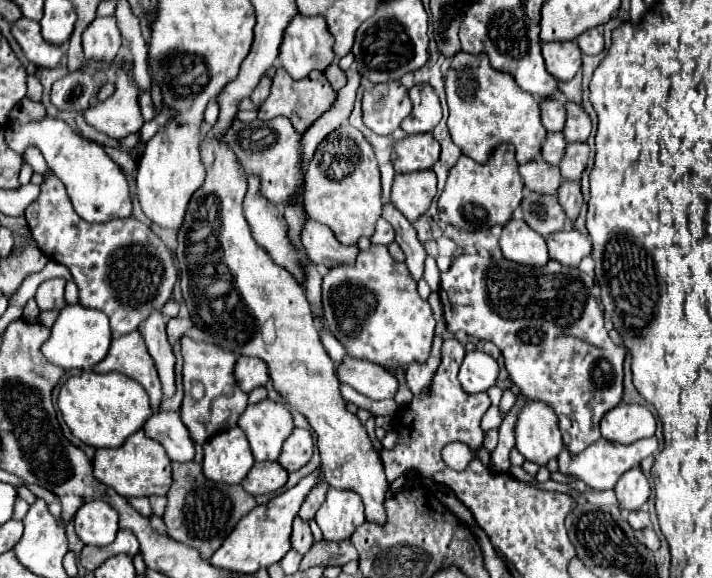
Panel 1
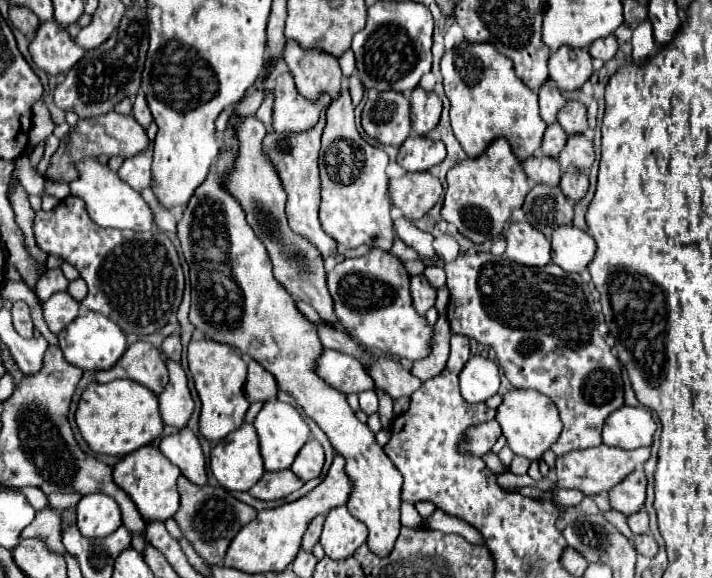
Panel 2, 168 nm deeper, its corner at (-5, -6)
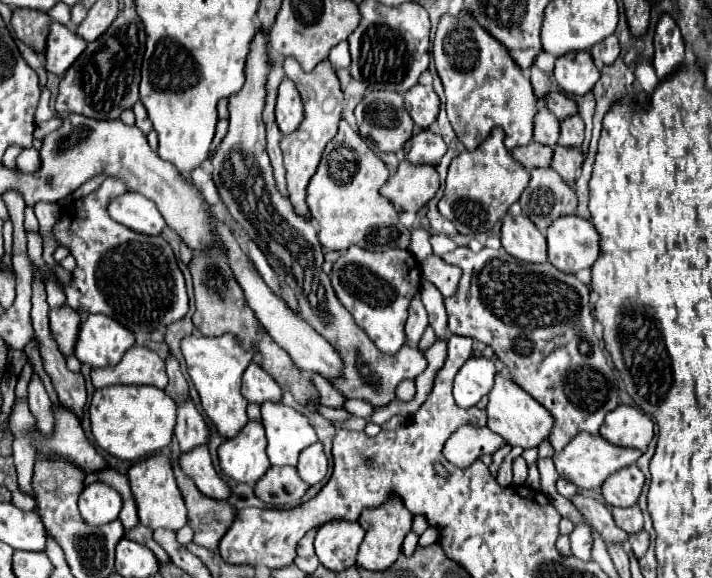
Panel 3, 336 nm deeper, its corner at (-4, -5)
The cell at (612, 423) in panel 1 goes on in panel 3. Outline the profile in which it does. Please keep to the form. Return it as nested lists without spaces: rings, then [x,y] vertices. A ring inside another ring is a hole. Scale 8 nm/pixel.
[[[620,404],[606,414],[600,436],[614,446],[628,446],[644,452],[654,436],[654,424],[640,408]]]

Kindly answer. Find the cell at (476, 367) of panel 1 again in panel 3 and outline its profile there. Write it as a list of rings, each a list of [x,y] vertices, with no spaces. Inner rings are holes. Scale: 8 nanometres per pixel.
[[[472,356],[460,368],[454,378],[454,400],[460,408],[474,406],[482,396],[492,390],[494,384],[494,362],[484,356]]]

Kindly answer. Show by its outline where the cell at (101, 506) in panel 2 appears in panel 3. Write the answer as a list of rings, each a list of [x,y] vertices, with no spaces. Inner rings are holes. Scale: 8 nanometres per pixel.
[[[94,482],[82,490],[78,508],[82,518],[90,526],[104,526],[106,522],[112,522],[118,518],[118,512],[122,508],[122,498],[108,484]]]

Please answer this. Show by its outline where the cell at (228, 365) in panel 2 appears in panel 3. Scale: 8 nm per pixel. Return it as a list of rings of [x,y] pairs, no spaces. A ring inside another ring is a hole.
[[[224,334],[218,338],[186,336],[182,340],[182,354],[188,366],[188,374],[200,394],[200,404],[206,416],[212,420],[212,424],[216,426],[222,438],[236,436],[242,430],[242,426],[246,426],[248,422],[248,416],[246,416],[248,402],[240,394],[240,378],[246,366],[250,364],[254,350],[248,350],[248,352],[242,350],[236,338],[230,334]]]

